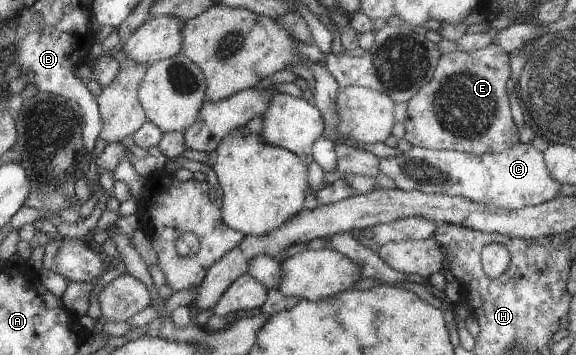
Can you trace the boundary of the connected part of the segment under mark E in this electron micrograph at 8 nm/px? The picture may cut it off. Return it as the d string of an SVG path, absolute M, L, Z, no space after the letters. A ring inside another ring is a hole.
M488 44L471 53L455 50L441 54L431 79L406 101L407 109L403 139L416 148L428 150L455 150L470 154L499 153L515 146L518 131L509 113L507 103L507 79L509 79L509 57L497 45Z

